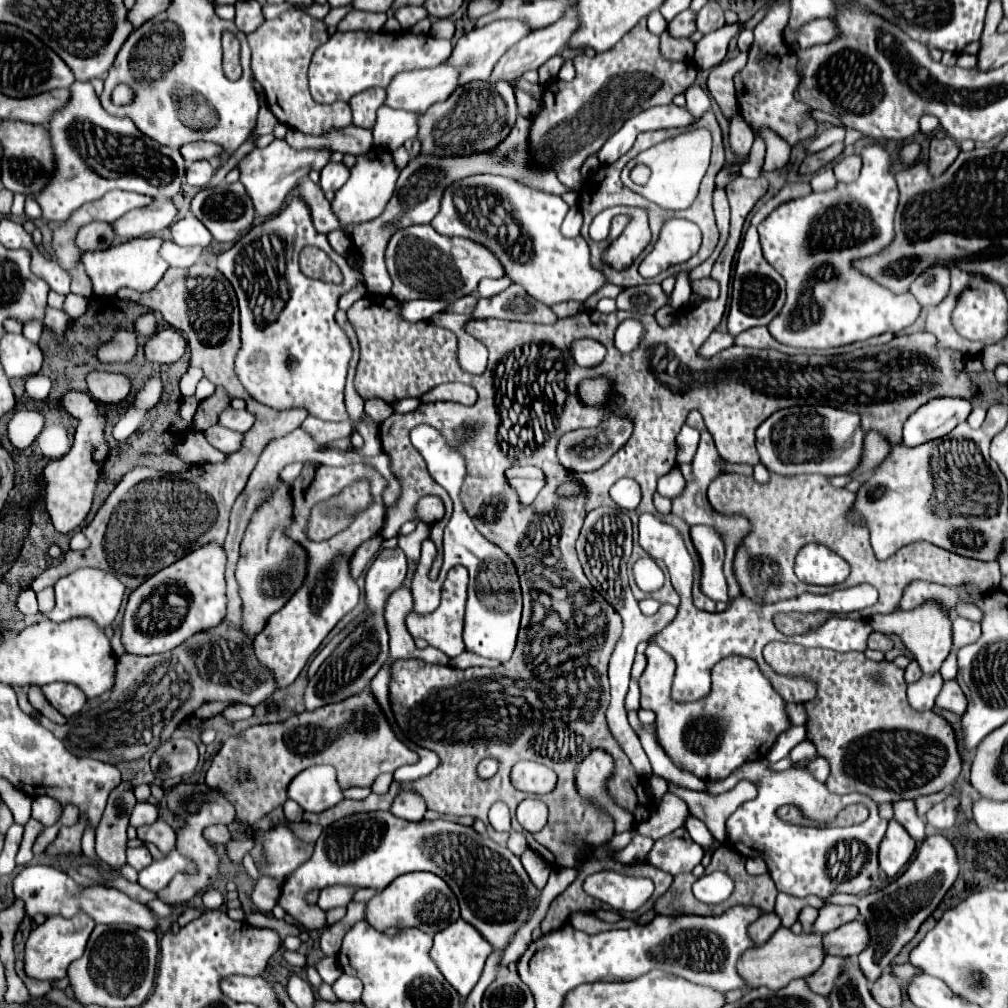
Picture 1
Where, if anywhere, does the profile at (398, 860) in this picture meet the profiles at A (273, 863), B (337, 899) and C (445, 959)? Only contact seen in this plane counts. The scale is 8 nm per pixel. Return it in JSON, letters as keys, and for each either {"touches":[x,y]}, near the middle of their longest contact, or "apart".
{"A":{"touches":[301,864]},"B":{"touches":[339,884]},"C":{"touches":[478,931]}}

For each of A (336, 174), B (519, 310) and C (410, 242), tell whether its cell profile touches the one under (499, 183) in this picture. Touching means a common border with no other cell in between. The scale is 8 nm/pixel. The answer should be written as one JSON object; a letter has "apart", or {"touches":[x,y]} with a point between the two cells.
{"A":"apart","B":{"touches":[530,294]},"C":{"touches":[471,240]}}

